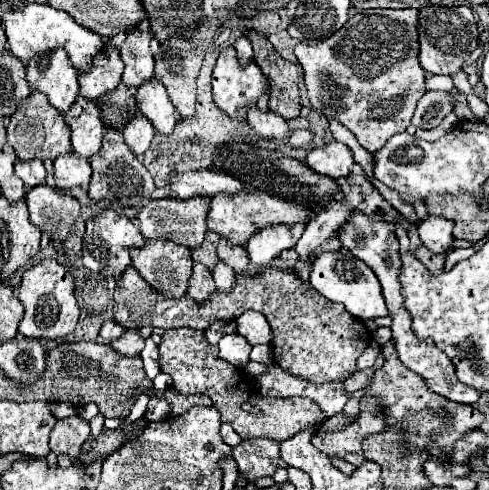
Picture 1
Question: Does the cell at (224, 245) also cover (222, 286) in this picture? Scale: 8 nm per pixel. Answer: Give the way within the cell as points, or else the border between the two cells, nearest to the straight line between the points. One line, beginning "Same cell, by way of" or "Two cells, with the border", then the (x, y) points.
Two cells, with the border (220, 259), (223, 262), (225, 262), (225, 264), (228, 264), (231, 268), (233, 268), (237, 276)

